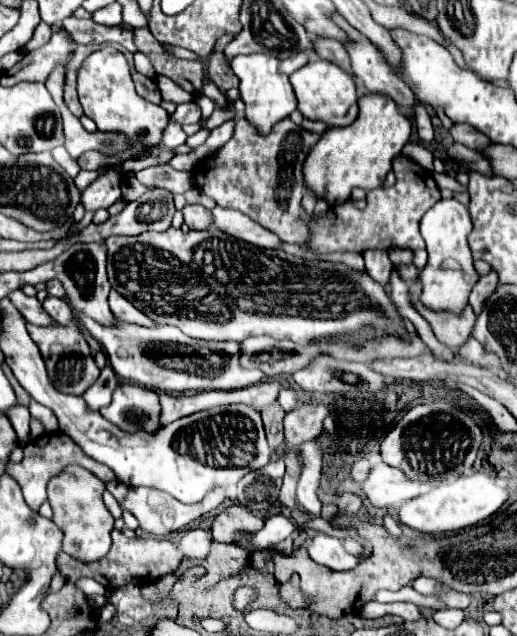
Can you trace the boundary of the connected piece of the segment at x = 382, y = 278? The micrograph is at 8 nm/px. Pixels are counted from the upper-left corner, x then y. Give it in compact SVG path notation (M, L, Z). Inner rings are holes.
M367 250L363 254L363 258L365 258L367 274L387 290L389 288L389 272L393 268L387 252L383 252L383 250Z

